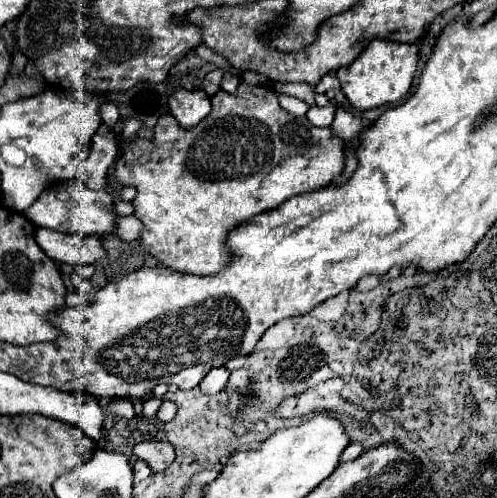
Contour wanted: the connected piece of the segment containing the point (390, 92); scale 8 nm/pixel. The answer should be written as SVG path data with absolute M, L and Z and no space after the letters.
M377 39L365 47L365 51L355 59L355 63L341 67L337 71L337 79L341 83L341 91L347 97L347 101L351 103L351 107L355 111L369 111L379 105L405 99L411 89L411 83L413 83L413 77L417 71L417 63L419 63L417 45Z

